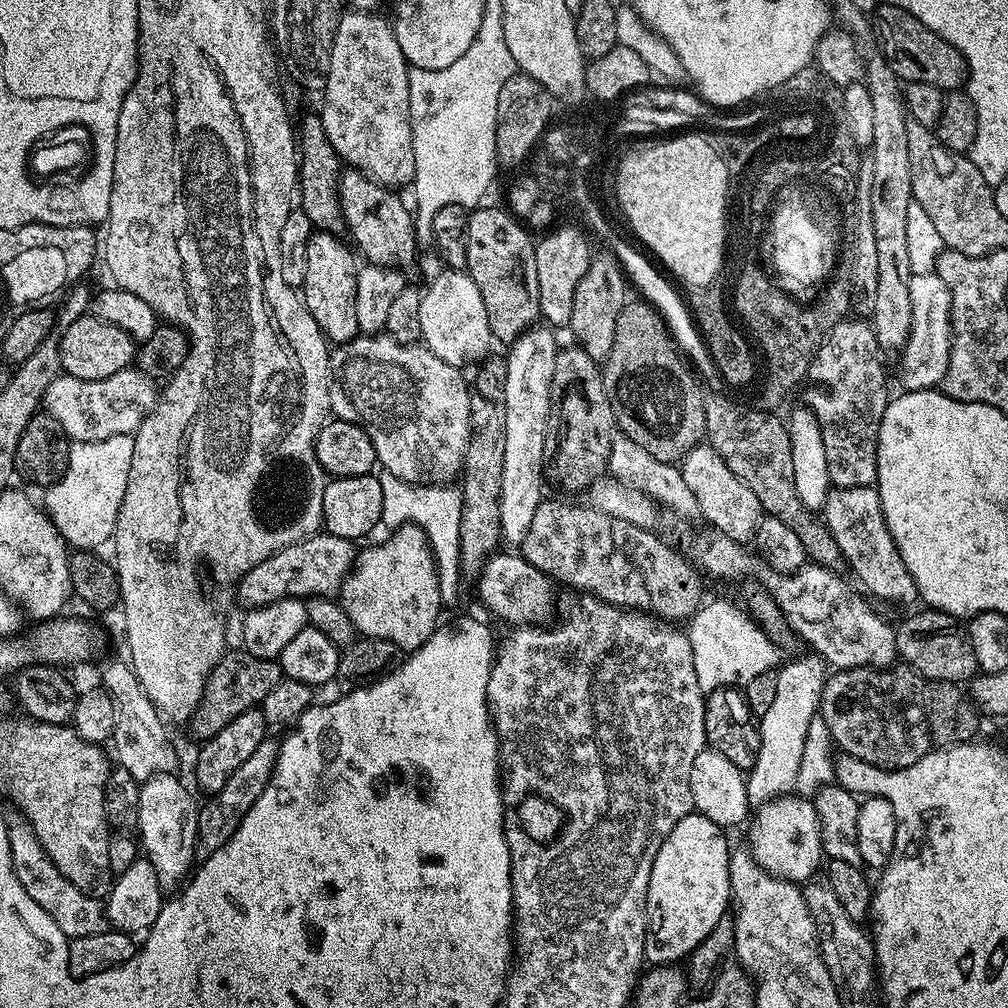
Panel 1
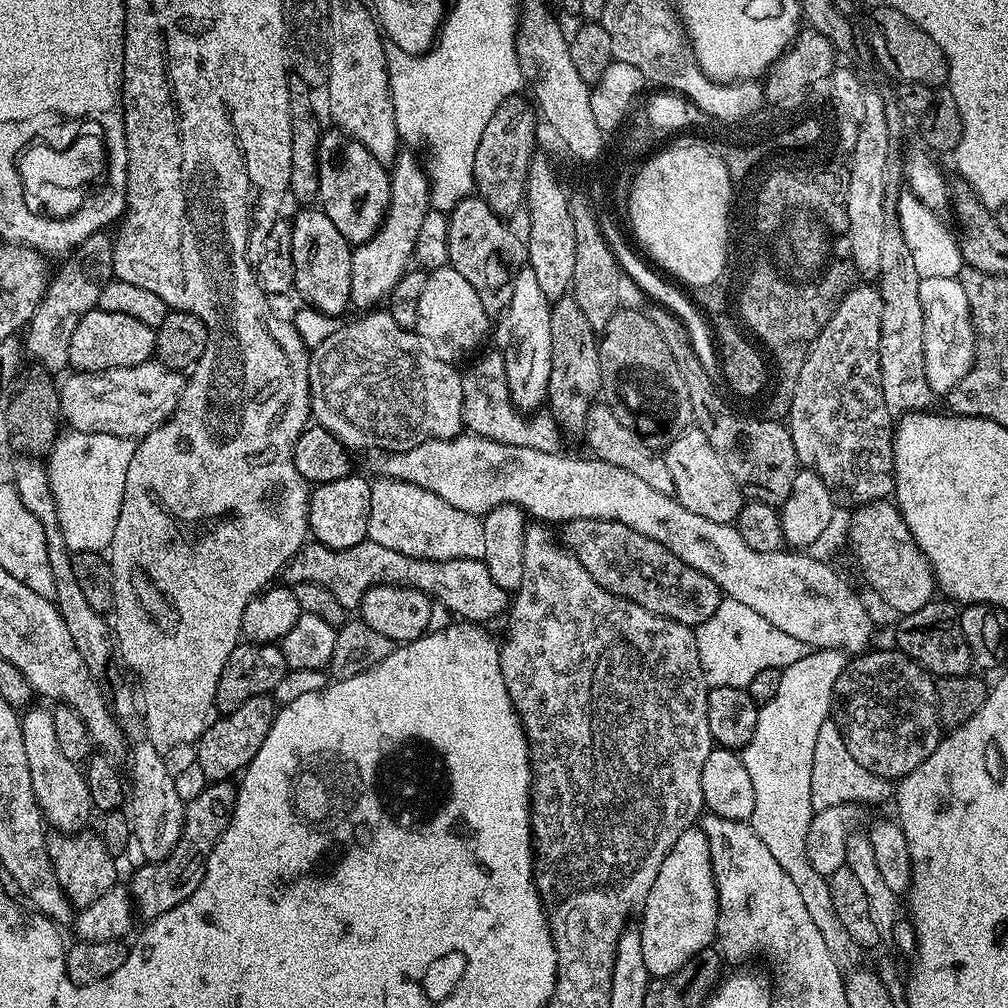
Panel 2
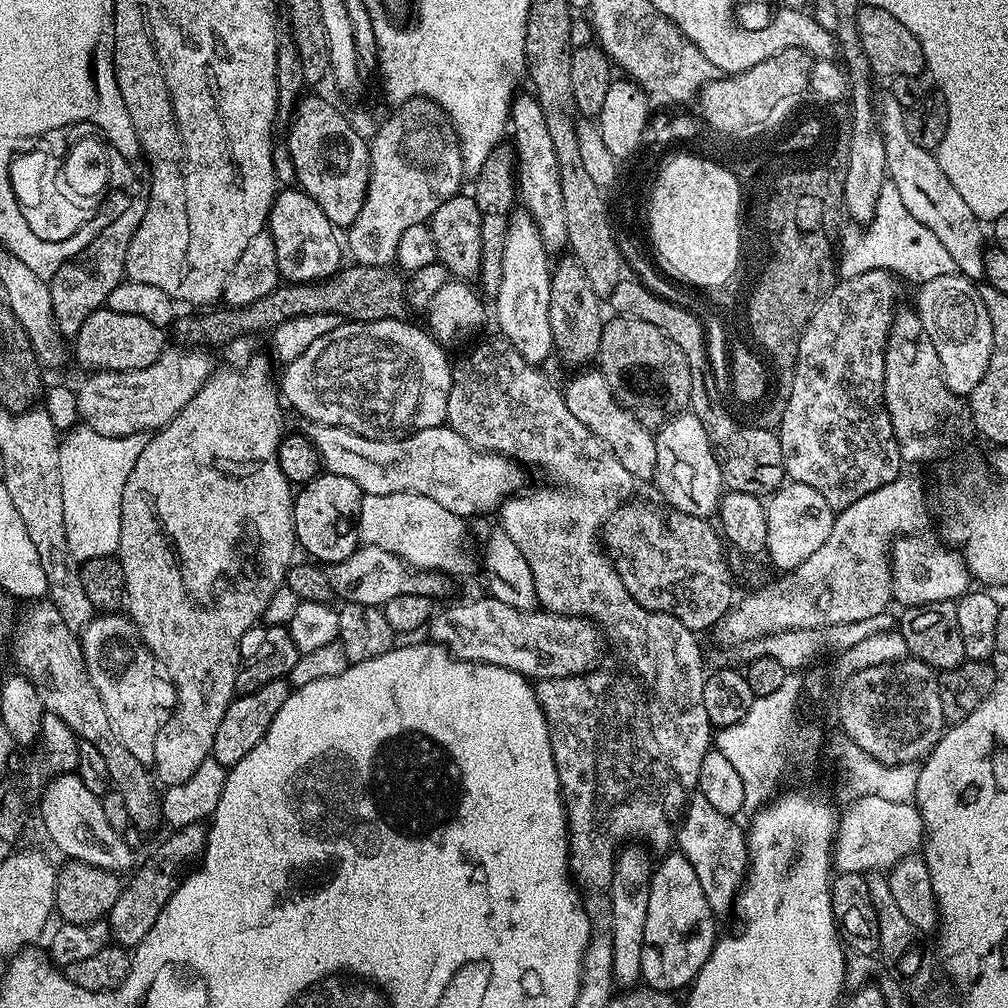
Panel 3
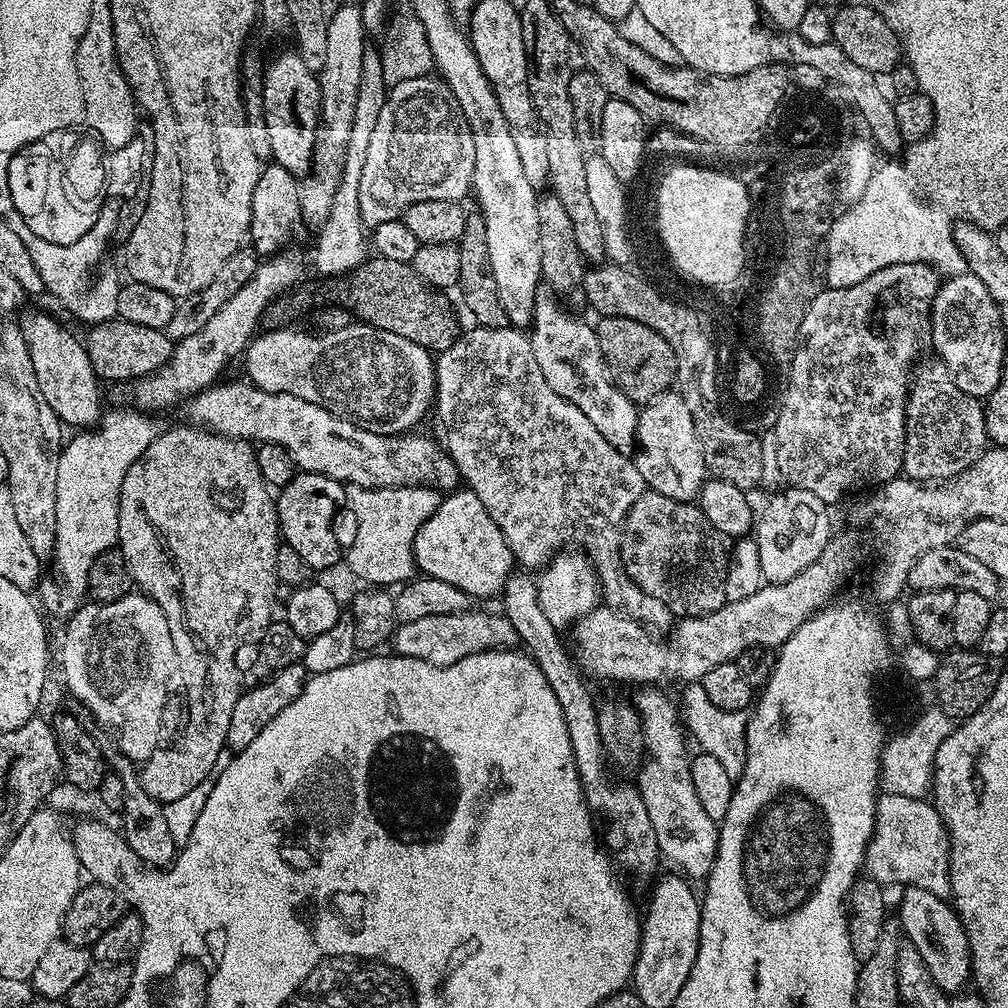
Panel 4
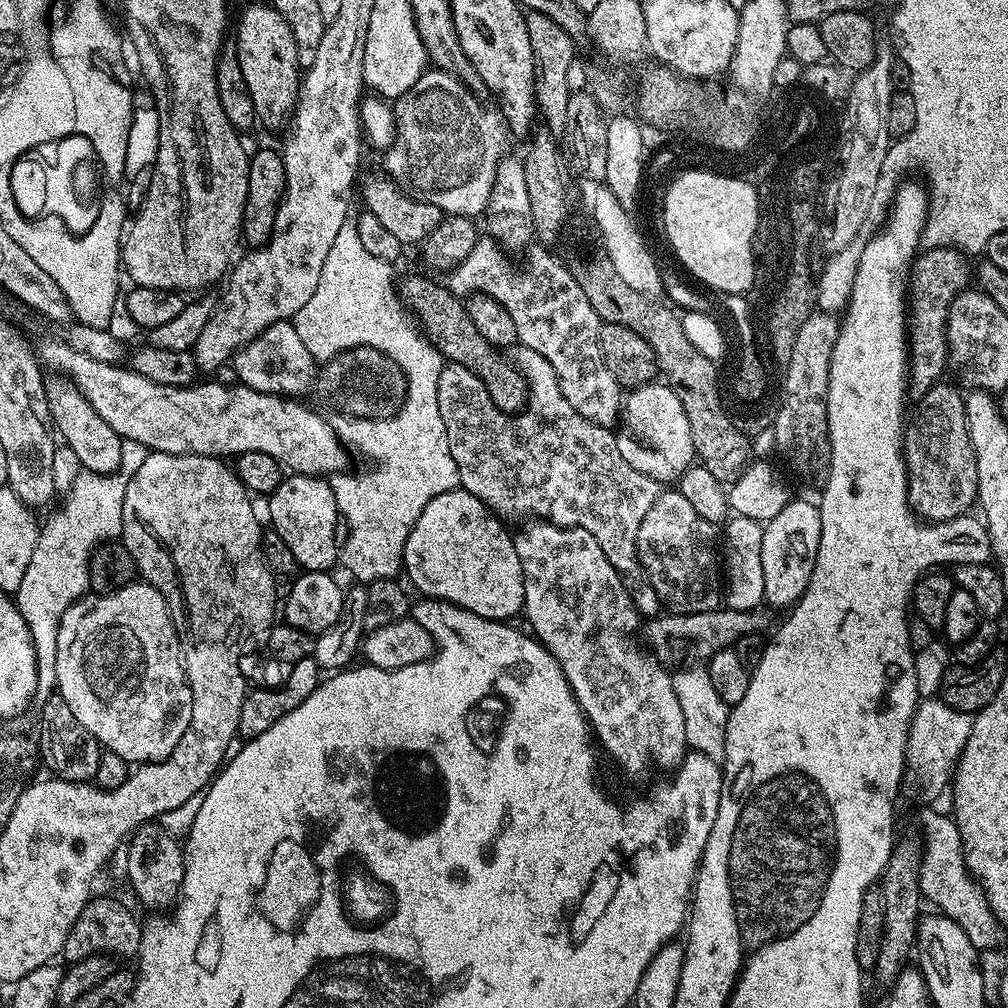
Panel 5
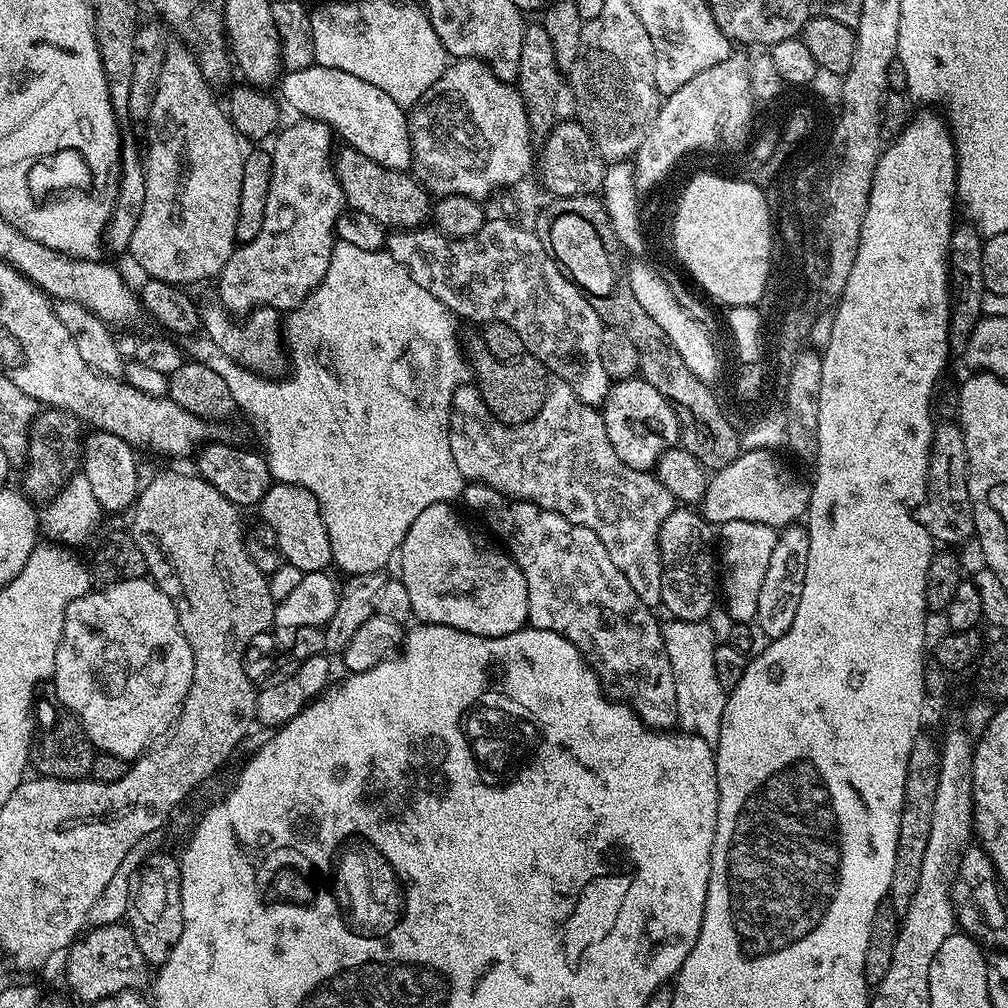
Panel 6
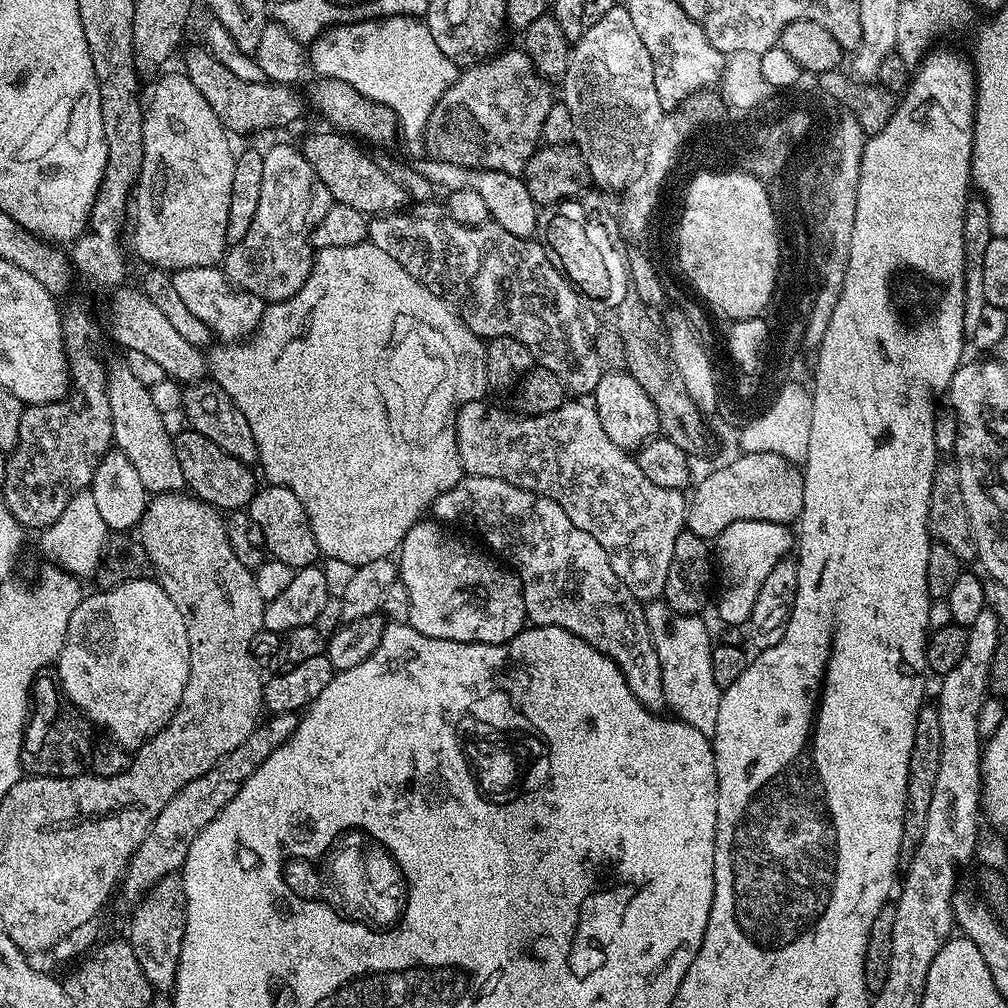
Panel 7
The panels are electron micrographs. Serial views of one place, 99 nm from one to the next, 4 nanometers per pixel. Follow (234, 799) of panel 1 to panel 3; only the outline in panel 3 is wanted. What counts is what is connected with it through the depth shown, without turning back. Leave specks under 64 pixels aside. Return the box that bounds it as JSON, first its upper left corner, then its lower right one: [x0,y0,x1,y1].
[106,823,207,950]

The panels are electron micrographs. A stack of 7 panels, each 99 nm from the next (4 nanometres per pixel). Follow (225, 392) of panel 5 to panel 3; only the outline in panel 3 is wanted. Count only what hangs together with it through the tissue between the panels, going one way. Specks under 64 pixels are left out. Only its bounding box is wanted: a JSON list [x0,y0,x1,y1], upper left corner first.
[306,424,521,518]

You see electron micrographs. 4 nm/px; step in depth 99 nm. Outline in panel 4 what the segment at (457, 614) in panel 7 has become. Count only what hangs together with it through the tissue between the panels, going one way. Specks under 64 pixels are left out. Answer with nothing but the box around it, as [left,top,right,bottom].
[412,490,514,596]

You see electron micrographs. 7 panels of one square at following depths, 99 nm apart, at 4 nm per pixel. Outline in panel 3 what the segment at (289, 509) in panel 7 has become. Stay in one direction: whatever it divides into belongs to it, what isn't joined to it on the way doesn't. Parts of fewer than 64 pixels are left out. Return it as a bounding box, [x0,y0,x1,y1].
[290,472,362,565]

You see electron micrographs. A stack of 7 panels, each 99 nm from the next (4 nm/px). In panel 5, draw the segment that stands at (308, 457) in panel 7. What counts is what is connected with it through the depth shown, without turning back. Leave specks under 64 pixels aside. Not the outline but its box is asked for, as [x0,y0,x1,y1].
[294,229,460,582]

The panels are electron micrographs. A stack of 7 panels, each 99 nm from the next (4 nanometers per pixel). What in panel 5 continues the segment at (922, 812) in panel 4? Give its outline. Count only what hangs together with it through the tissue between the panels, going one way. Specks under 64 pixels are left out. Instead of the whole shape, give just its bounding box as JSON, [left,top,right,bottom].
[920,812,1005,950]

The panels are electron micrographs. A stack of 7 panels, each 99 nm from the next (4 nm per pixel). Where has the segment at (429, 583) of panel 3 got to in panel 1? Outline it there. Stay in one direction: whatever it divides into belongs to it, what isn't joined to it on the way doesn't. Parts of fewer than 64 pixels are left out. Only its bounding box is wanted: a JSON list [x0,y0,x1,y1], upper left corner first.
[238,530,552,626]

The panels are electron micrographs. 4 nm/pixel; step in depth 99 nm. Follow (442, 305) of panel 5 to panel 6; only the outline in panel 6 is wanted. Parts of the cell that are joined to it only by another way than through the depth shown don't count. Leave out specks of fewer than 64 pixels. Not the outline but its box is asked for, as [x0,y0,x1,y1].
[462,331,550,424]

